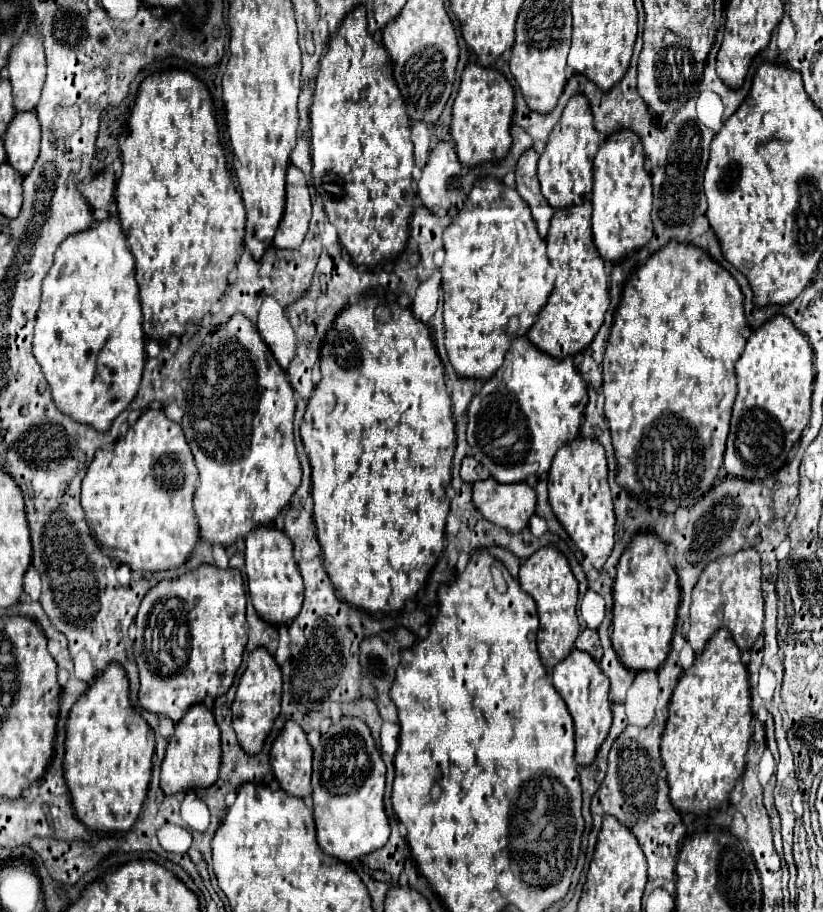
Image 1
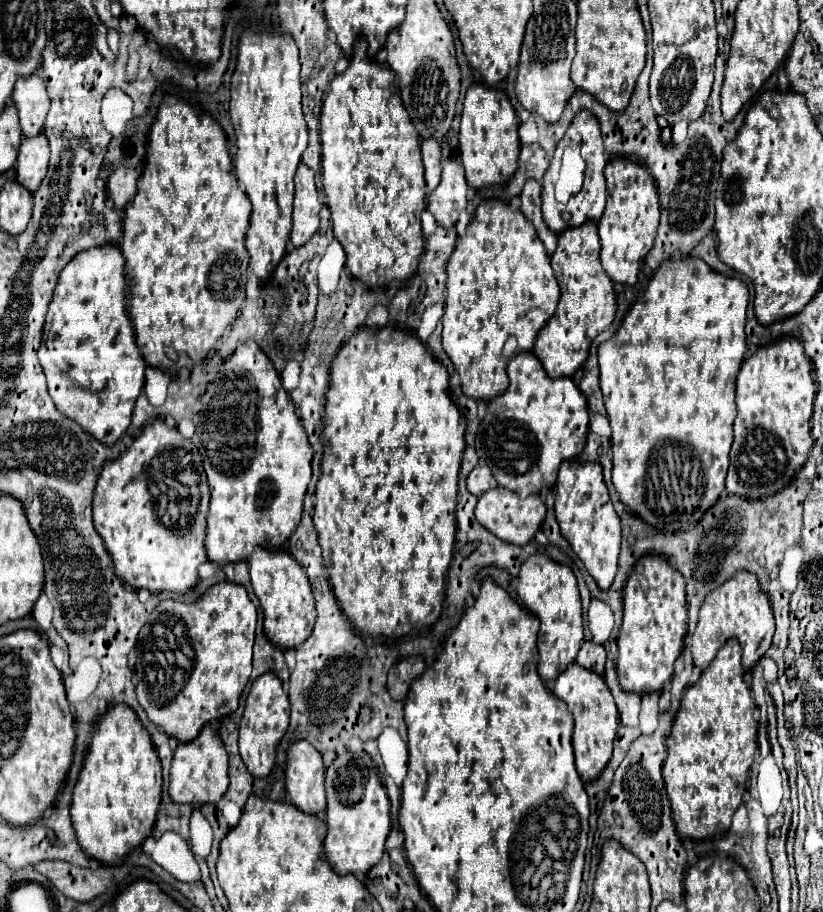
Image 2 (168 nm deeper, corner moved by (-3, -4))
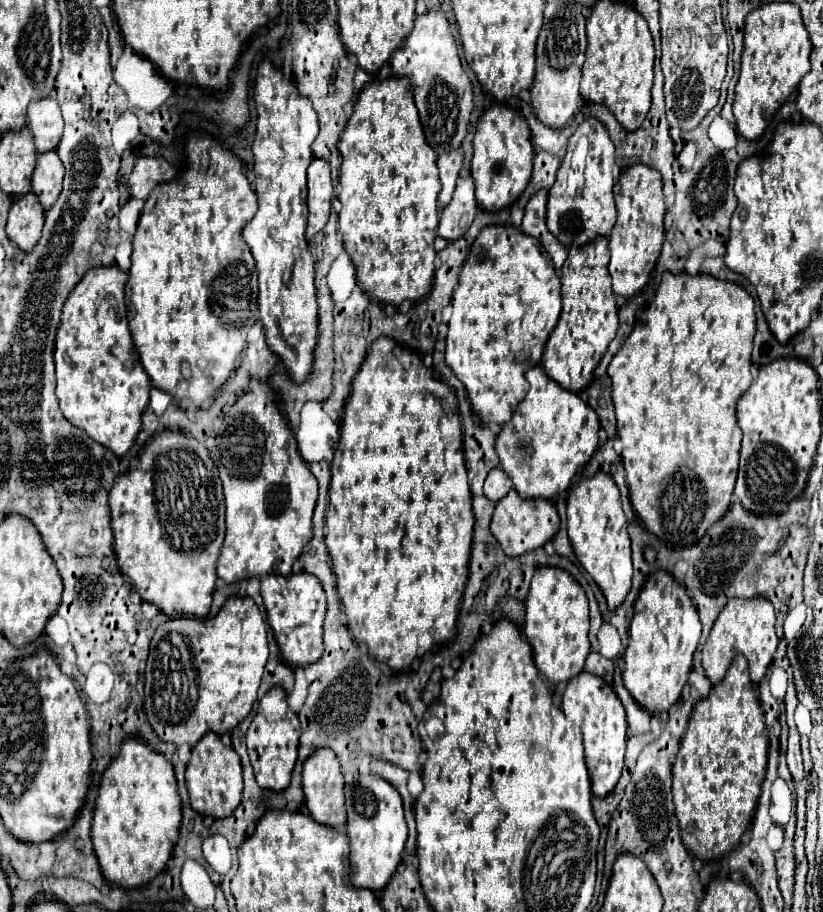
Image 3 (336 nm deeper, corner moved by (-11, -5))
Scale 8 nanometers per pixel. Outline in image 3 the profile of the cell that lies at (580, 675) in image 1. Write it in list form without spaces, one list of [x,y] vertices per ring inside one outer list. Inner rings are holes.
[[[584,671],[582,675],[570,679],[562,697],[562,711],[572,723],[578,723],[582,729],[584,747],[586,747],[586,765],[588,765],[594,797],[606,797],[620,779],[624,767],[626,739],[628,739],[626,713],[622,709],[622,703],[618,701],[618,695],[600,677],[594,677]]]

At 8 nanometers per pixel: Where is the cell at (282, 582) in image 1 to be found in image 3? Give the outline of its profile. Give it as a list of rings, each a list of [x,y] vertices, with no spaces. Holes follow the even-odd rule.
[[[292,573],[290,577],[266,575],[260,581],[268,623],[274,631],[282,663],[290,667],[306,667],[316,663],[324,653],[322,623],[326,615],[326,595],[320,581],[308,573]]]

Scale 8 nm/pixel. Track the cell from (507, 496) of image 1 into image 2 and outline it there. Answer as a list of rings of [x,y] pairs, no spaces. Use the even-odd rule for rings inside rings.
[[[496,486],[490,492],[484,492],[476,504],[478,522],[484,528],[488,528],[494,536],[498,536],[500,540],[504,540],[508,544],[516,544],[516,546],[524,546],[534,538],[544,516],[546,516],[546,506],[538,494],[530,494],[526,498],[520,498],[518,494],[502,488],[502,486]]]

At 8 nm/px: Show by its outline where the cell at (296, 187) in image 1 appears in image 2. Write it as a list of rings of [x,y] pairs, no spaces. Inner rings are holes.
[[[304,164],[298,166],[296,172],[296,198],[294,198],[294,226],[290,232],[290,240],[294,246],[306,244],[312,234],[318,230],[318,210],[322,208],[314,184],[314,172]]]

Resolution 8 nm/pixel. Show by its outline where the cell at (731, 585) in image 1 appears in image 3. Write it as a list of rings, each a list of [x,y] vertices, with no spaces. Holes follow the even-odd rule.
[[[764,597],[756,599],[734,599],[722,613],[718,615],[718,621],[714,623],[710,637],[702,649],[702,667],[706,671],[706,677],[712,681],[712,685],[720,683],[726,675],[732,659],[736,655],[744,655],[750,663],[750,679],[752,683],[760,683],[766,675],[766,669],[772,663],[774,651],[778,647],[778,635],[774,629],[774,607]]]

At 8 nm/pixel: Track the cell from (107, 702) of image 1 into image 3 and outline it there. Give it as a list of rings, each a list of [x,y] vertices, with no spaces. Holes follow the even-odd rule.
[[[126,739],[102,775],[92,821],[92,843],[106,881],[122,889],[146,887],[166,869],[180,823],[182,801],[172,763],[144,741]]]

